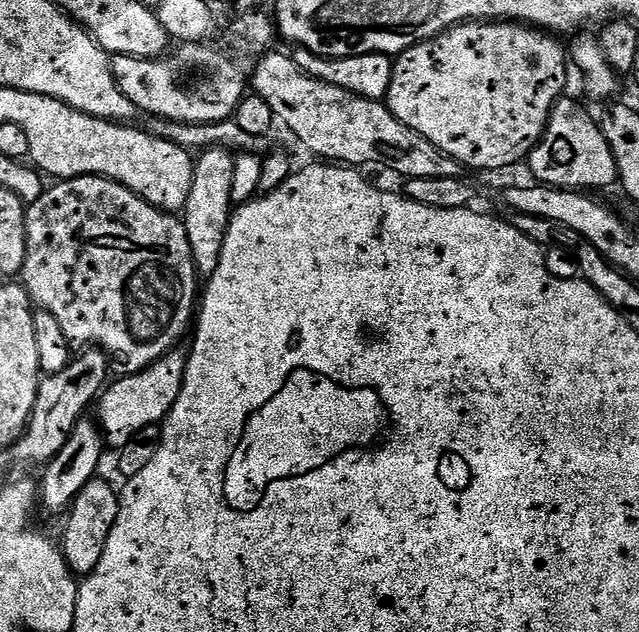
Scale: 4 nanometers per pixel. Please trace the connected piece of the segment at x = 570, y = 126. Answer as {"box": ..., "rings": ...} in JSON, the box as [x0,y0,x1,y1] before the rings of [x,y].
{"box":[527,97,617,189],"rings":[[[561,97],[552,108],[548,128],[539,143],[532,148],[527,166],[532,166],[533,180],[541,184],[561,189],[592,189],[588,187],[608,187],[617,182],[614,153],[600,132],[600,124],[580,103],[569,97]]]}

